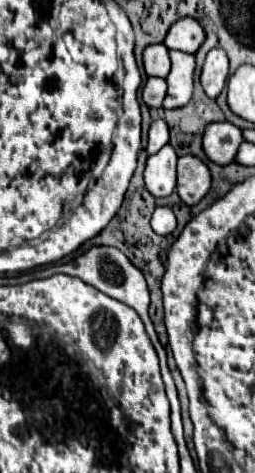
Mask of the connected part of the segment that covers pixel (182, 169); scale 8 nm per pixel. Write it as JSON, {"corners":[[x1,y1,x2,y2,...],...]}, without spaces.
{"corners":[[181,156,177,164,177,192,187,206,195,206,211,188,211,170,209,166,193,156]]}

